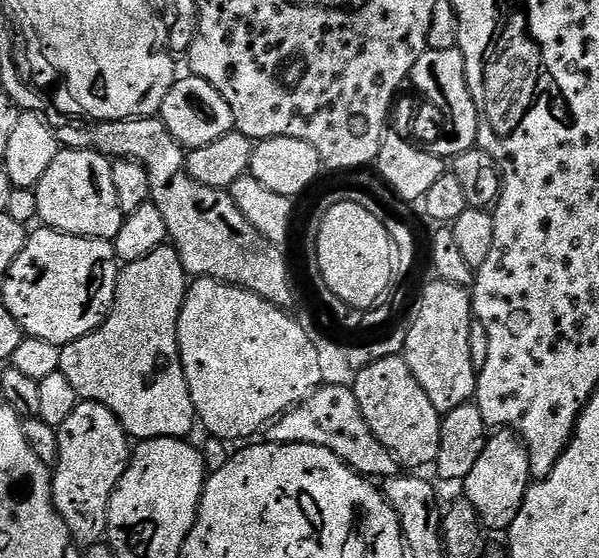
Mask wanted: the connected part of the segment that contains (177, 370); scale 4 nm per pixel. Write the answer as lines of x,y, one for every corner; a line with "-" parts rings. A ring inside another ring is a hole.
164,245
160,249
148,253
148,257
140,257
140,261
132,261
131,263
125,264
125,266
119,270
118,284
116,285
114,304
110,310
110,315
91,333
91,335
80,337
76,341
67,343
66,346
62,348
62,356
60,357
58,369
64,373
64,377
68,377
68,382
72,384
72,389
76,389
79,400
87,403
99,403
108,409
112,409
112,413
120,421
120,425
126,431
127,435
130,436
131,440
186,439
187,436
189,436
189,431
192,430
193,427
196,427
194,406
192,405
192,397
190,396
188,381
184,373
180,345
178,344
178,318
180,317
182,306
186,300
187,290
188,276
178,256
178,250
172,245

